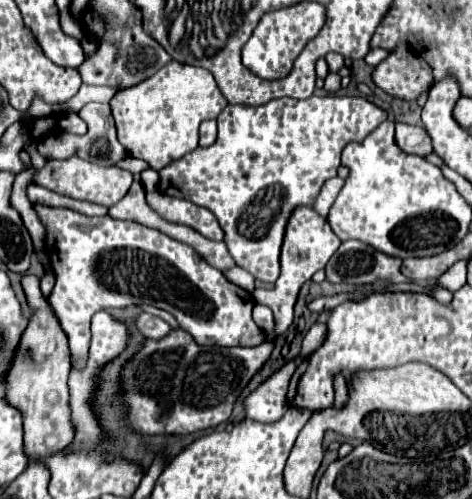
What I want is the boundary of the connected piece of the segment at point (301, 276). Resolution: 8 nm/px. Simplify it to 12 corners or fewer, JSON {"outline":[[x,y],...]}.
{"outline":[[297,207],[285,227],[281,275],[253,299],[271,307],[277,335],[299,289],[341,241],[327,219]]}

